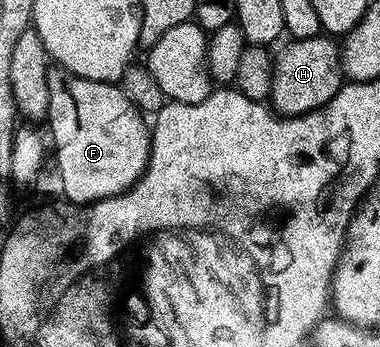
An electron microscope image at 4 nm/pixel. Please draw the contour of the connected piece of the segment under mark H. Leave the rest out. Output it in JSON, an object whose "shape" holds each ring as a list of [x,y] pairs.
{"shape":[[[325,34],[307,39],[287,42],[282,56],[277,56],[274,64],[274,80],[269,102],[280,115],[303,115],[323,107],[344,86],[340,47],[333,38]]]}

